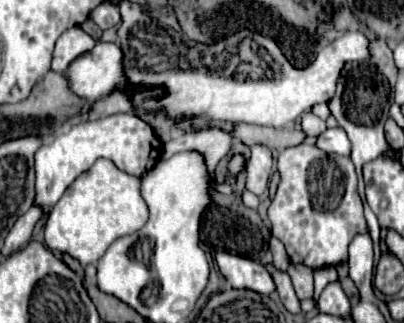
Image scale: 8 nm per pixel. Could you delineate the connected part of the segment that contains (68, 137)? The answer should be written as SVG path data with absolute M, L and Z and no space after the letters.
M114 114L96 120L78 119L68 122L60 126L52 136L44 138L42 148L38 148L38 152L34 154L34 168L36 168L34 204L42 208L46 218L54 208L54 204L64 194L64 190L82 172L86 172L98 158L108 158L120 170L140 178L144 172L154 168L154 164L160 160L160 152L162 152L162 142L156 138L152 128L132 114Z

